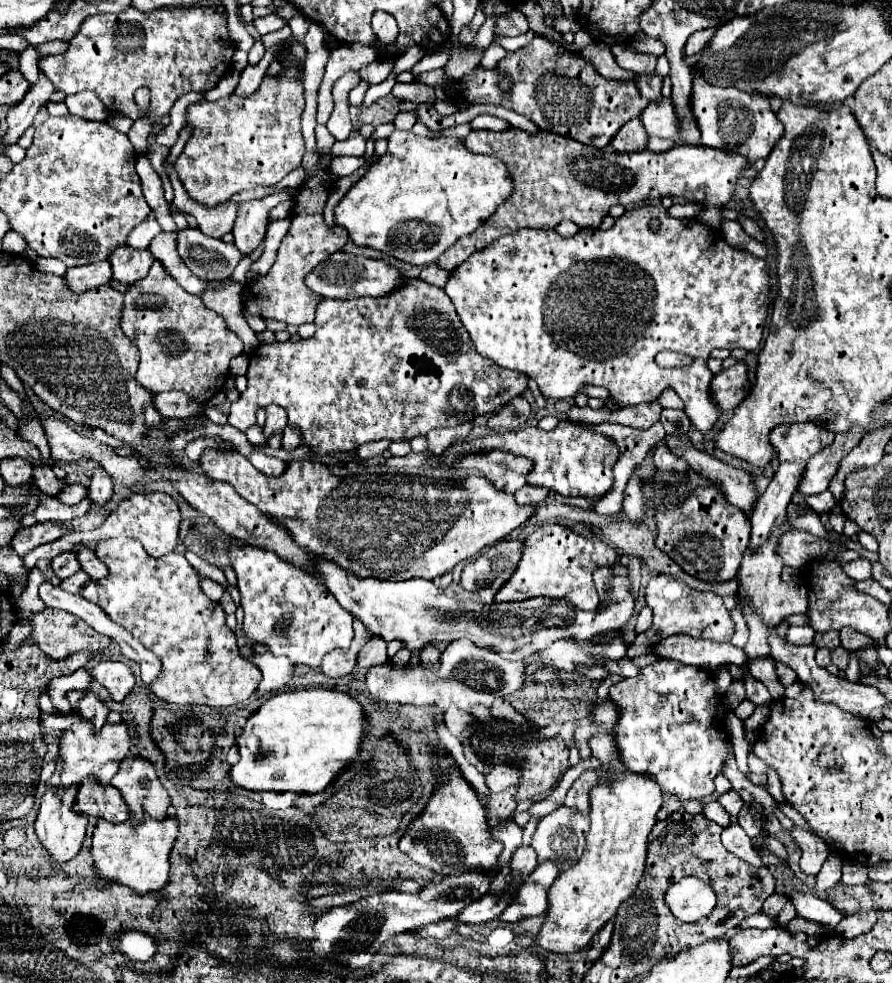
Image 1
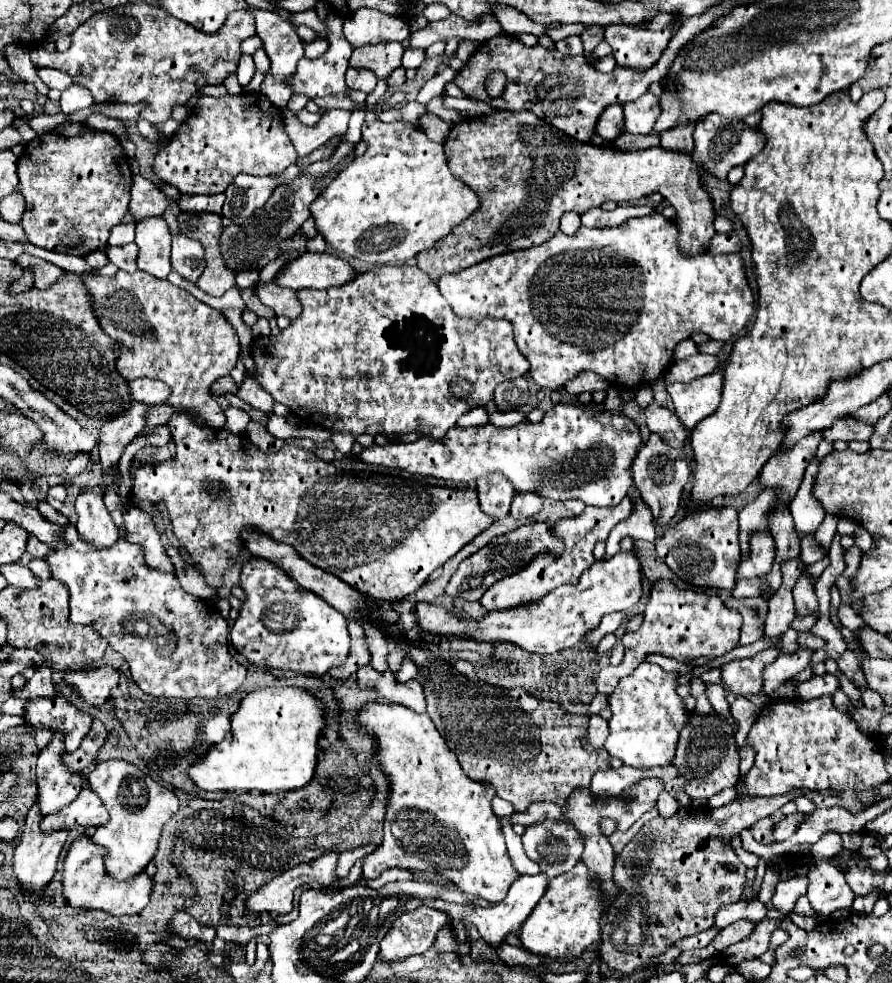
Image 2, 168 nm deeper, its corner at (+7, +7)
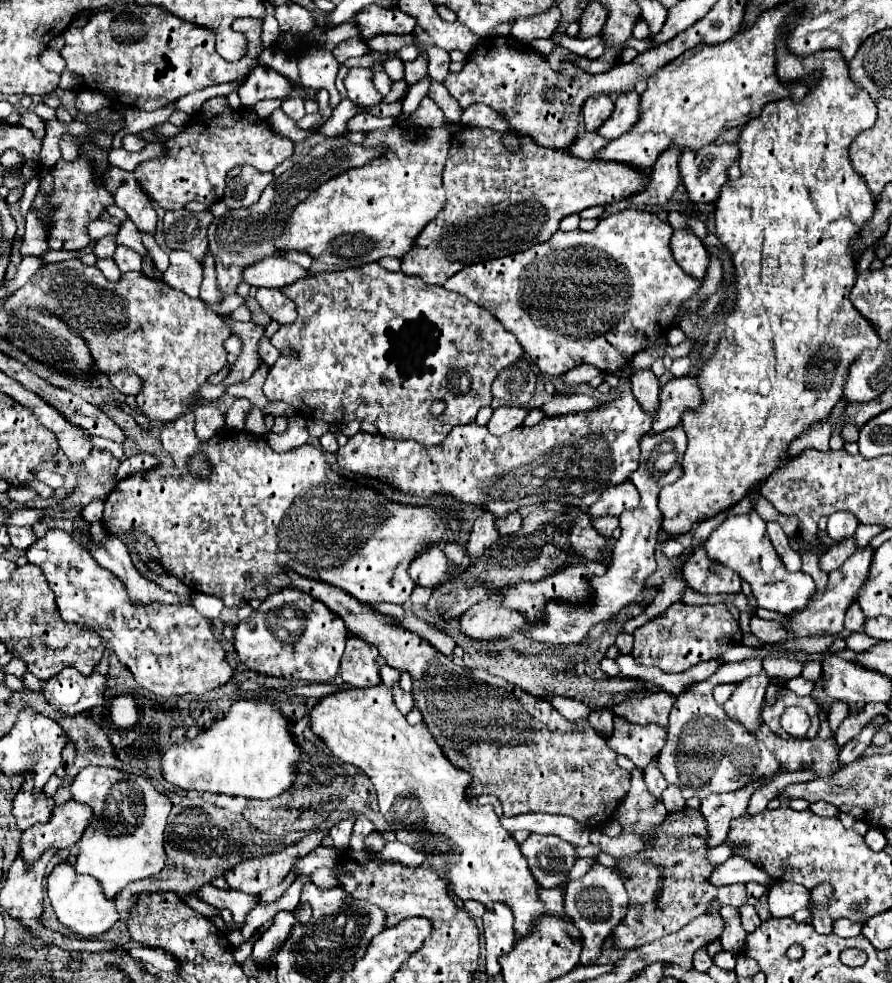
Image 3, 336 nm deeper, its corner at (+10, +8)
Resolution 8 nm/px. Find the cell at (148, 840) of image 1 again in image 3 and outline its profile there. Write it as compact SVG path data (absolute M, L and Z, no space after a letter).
M60 862L48 876L48 896L50 896L52 908L58 916L58 920L70 932L80 934L82 938L96 938L96 936L104 934L120 918L120 914L116 910L116 898L104 896L100 882L96 882L96 878L92 878L92 876L78 874L74 864L70 864L70 862Z

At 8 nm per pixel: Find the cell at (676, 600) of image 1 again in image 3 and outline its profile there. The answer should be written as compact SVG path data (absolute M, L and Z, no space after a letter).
M674 602L656 620L650 620L648 624L634 630L634 648L630 656L636 660L636 664L658 666L668 674L678 674L702 660L722 656L724 646L740 644L740 640L738 622L724 604L690 606Z

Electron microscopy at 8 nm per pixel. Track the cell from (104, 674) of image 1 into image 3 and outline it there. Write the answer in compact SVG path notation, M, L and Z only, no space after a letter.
M64 668L60 674L50 678L44 686L44 696L50 704L60 708L66 714L78 714L84 710L92 710L100 704L104 704L104 690L106 690L106 676L92 672L90 676L82 676L76 672L76 668Z

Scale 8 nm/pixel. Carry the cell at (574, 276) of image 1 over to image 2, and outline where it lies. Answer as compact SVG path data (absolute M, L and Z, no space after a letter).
M657 211L647 215L647 217L627 219L619 227L605 227L605 229L579 227L579 231L575 235L571 235L571 237L559 231L551 241L547 241L547 243L543 243L543 245L539 245L535 249L523 249L519 253L505 253L505 255L499 255L499 257L491 257L487 261L481 261L479 265L473 265L471 269L461 269L459 273L447 273L447 275L443 275L439 279L439 287L441 287L441 295L449 301L449 305L459 315L475 317L475 319L479 319L479 317L507 319L513 325L513 333L515 333L519 351L531 363L529 375L533 377L533 381L541 389L553 389L553 391L561 389L569 379L573 379L581 371L595 371L597 375L607 379L611 385L619 385L619 387L623 387L623 383L629 389L635 389L639 385L647 385L649 381L659 379L659 375L663 375L669 369L673 349L675 349L675 345L679 341L689 339L695 331L707 333L711 339L717 339L717 341L727 341L727 339L731 339L733 335L737 335L737 333L741 333L745 329L745 325L749 323L749 317L753 313L753 293L751 293L751 289L747 285L741 255L731 253L731 255L717 255L715 257L711 253L701 253L697 257L687 257L687 255L679 253L675 220L669 221Z

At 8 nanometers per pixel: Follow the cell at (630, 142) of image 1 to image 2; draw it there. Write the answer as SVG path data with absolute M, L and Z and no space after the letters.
M619 103L609 105L597 119L595 131L605 139L613 141L619 133L623 133L623 107Z

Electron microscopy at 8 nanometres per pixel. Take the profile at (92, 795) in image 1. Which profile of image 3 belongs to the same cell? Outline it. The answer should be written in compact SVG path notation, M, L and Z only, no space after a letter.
M68 800L56 806L46 824L36 824L36 828L24 830L20 856L32 864L46 848L72 848L80 840L84 828L88 828L88 820L92 820L92 808L88 808L88 804Z

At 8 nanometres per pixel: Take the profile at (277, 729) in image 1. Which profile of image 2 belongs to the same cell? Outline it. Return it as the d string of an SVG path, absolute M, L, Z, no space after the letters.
M265 687L255 689L243 697L237 713L231 717L231 733L221 743L207 749L207 753L195 761L187 775L201 791L293 791L305 787L317 765L317 739L323 731L323 703L301 687Z

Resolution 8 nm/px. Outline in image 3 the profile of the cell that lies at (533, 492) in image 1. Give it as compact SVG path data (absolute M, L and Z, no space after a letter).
M510 512L508 516L504 516L504 518L500 518L496 522L500 534L514 534L514 532L518 532L520 530L520 524L522 524L520 512Z

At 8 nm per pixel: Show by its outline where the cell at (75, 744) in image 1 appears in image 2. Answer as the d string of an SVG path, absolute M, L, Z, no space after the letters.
M53 737L37 759L35 801L39 805L41 817L59 813L81 791L81 775L71 773L61 763L61 755L63 755L63 745L59 745L59 737Z

